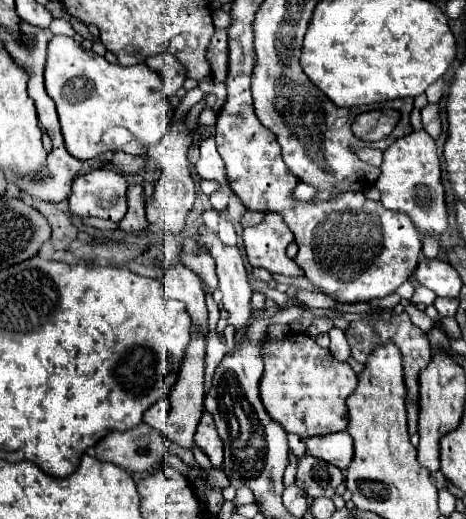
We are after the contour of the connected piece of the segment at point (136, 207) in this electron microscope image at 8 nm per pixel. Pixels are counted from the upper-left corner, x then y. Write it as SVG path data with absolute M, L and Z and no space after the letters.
M134 185L128 189L128 213L120 221L120 229L132 233L138 229L146 229L146 211L144 211L144 189L142 185Z

